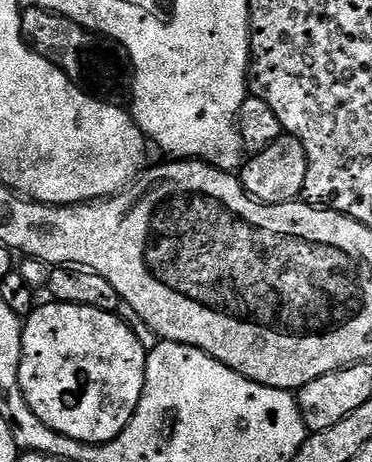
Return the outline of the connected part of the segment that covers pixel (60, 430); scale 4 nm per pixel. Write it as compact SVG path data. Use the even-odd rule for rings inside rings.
M40 303L26 317L23 326L23 349L19 363L21 394L45 422L57 434L79 440L85 446L108 444L133 418L141 402L147 369L147 351L137 340L137 334L116 313L97 310L93 306L76 304Z

